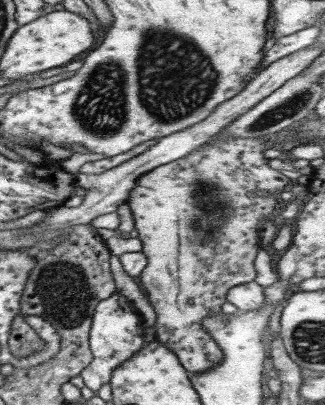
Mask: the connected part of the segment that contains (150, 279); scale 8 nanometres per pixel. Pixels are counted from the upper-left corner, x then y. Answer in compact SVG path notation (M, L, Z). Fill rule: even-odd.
M216 138L176 161L148 169L136 178L128 192L126 203L133 216L137 238L142 243L140 252L147 262L138 278L156 315L154 340L172 350L188 374L199 375L215 367L224 356L203 329L201 318L222 314L220 305L225 302L228 288L254 281L256 273L252 261L257 254L261 227L276 214L274 194L291 184L287 175L274 170L262 155L271 146L271 138ZM256 190L267 190L267 194L258 196Z

